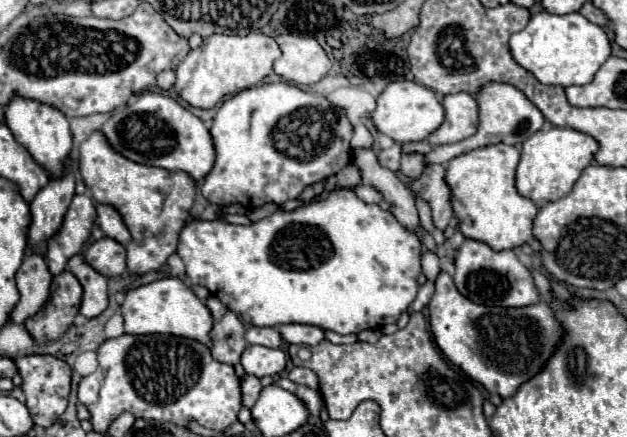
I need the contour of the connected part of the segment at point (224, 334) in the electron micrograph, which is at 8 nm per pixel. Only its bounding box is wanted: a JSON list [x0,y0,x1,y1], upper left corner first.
[209,310,247,366]

